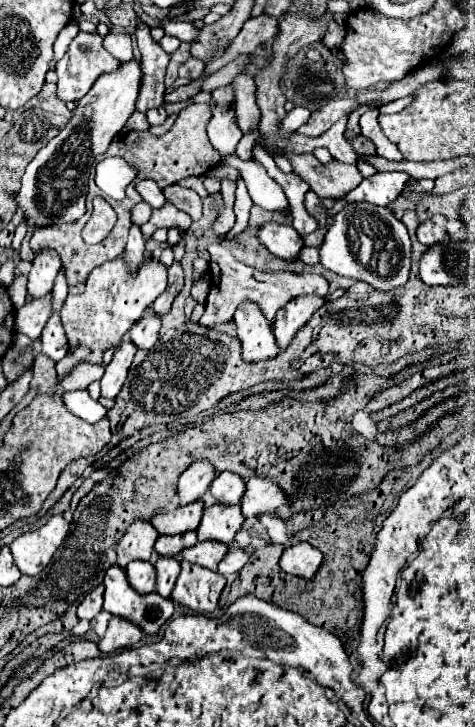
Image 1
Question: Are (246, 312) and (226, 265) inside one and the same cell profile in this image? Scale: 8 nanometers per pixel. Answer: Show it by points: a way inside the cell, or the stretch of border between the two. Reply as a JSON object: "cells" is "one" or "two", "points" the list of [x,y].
{"cells":"two","points":[[233,319],[236,308],[242,302],[253,300],[263,309],[264,316],[267,316],[268,320],[273,323]]}

